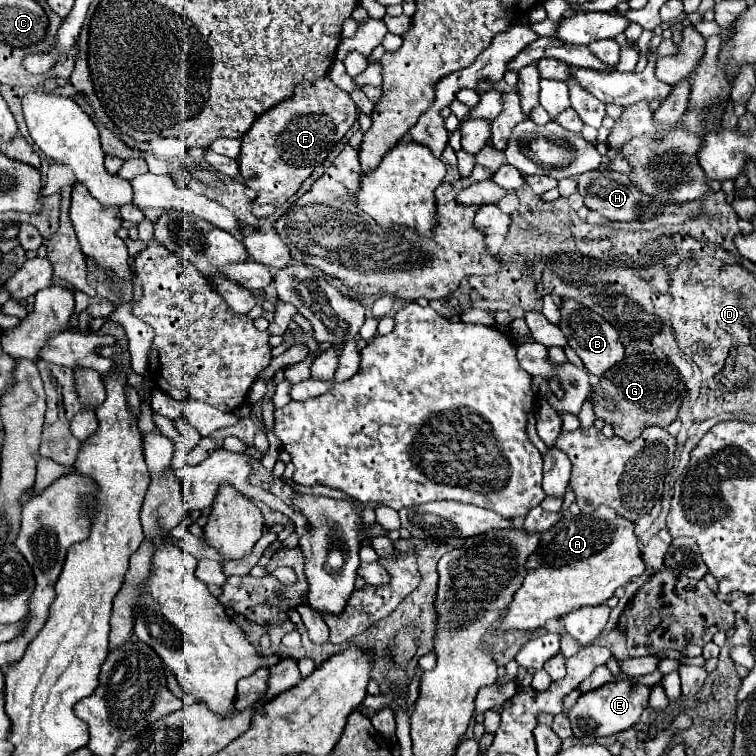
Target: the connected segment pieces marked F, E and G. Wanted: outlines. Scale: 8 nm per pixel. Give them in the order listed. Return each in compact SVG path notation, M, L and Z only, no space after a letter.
M329 78L301 84L299 92L291 100L285 100L271 112L259 116L259 120L255 120L249 132L241 138L241 154L237 158L245 186L257 192L251 212L257 218L271 216L299 190L301 182L327 158L329 148L343 138L355 120L355 102Z
M613 680L593 692L581 694L577 704L569 710L573 734L577 738L611 736L611 734L619 734L619 732L633 728L639 722L645 706L649 702L649 694L651 694L651 686L645 686L641 682L631 682L631 680Z
M639 354L627 356L619 362L607 376L603 376L601 384L593 388L593 408L595 416L603 418L613 426L615 436L635 440L643 428L661 426L667 428L675 418L685 394L683 378L677 368L665 360L655 360Z

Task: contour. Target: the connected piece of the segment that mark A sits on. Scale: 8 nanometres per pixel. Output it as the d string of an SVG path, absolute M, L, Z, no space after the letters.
M607 506L591 514L565 514L541 536L537 550L527 560L527 576L515 592L497 634L513 630L535 632L545 628L551 618L559 620L577 608L603 604L619 586L625 586L643 572L645 564L633 534L633 522L615 516Z

